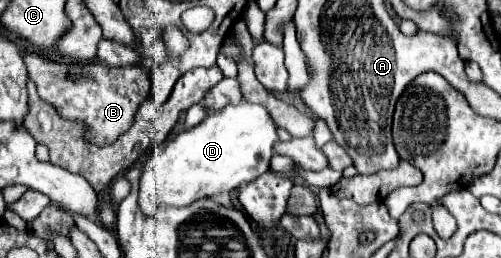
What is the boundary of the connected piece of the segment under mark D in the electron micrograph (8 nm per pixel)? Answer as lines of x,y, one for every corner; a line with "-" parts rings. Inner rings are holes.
240,101
238,105
226,105
222,111
208,115
196,127
182,131
174,141
154,149
152,157
144,163
140,177
140,195
138,203
146,215
154,215
160,203
184,207
196,199
212,197
222,191
234,191
240,185
246,185
270,169
270,159
274,155
274,145
278,141
278,125
272,121
268,111
262,105

